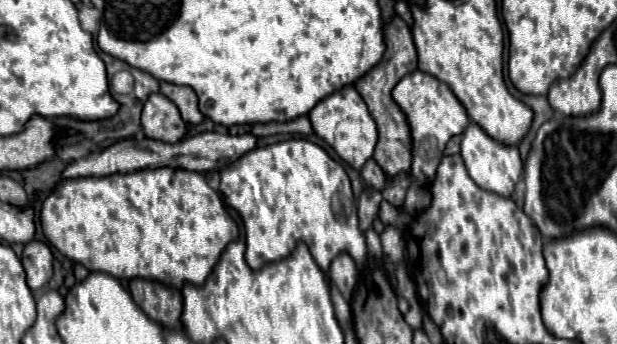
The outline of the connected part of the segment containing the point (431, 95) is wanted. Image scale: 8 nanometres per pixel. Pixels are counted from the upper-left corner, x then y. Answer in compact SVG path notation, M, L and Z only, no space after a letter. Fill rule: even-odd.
M415 69L413 73L407 73L393 89L393 101L399 105L399 109L405 113L409 129L411 129L411 143L413 143L413 163L411 163L411 177L421 183L431 183L437 171L437 165L443 157L445 145L453 135L459 135L465 131L469 117L461 101L453 95L449 85L445 85L439 79L435 79L429 73L423 73Z

